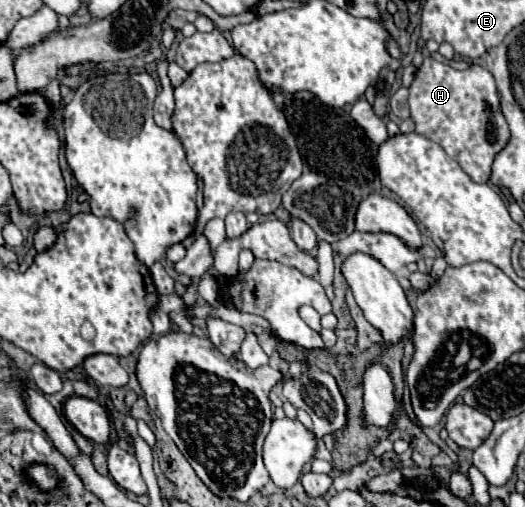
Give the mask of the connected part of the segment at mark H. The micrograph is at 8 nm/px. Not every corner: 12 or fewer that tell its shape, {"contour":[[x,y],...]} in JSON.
{"contour":[[425,57],[409,87],[415,133],[475,183],[507,143],[485,67]]}

